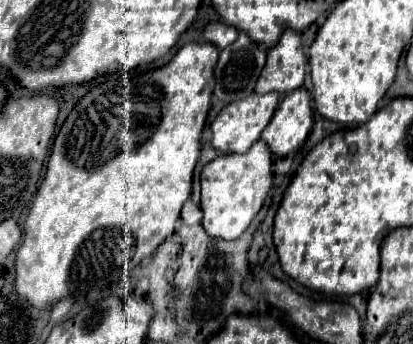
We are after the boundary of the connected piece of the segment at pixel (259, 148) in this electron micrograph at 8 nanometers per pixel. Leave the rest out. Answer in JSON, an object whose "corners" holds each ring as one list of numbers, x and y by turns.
{"corners":[[258,140,246,154,222,154,214,158,202,170,202,200,200,208,204,212,202,226,210,236,236,240,240,238,254,216,264,206,264,200,272,188,272,152]]}

